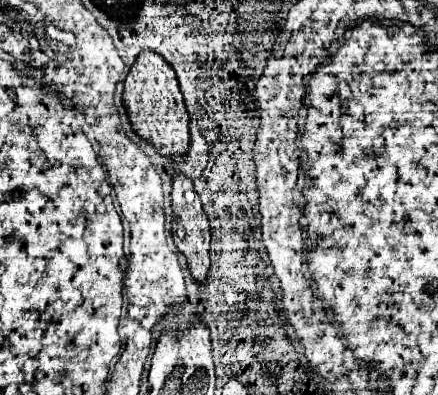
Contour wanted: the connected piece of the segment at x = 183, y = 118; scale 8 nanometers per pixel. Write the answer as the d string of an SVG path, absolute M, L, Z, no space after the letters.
M142 53L132 65L124 83L124 105L128 119L138 137L146 139L156 151L172 161L190 151L190 117L172 67L156 53Z

